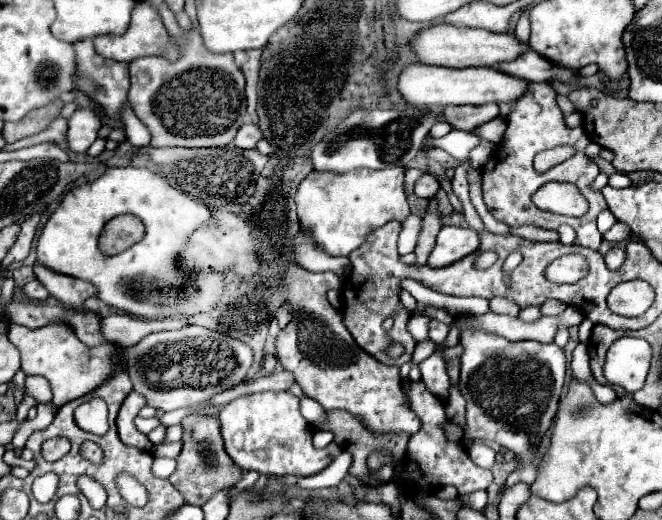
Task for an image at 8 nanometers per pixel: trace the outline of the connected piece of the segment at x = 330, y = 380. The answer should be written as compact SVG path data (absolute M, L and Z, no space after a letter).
M286 266L284 270L286 270L286 284L284 284L286 302L294 304L294 320L278 334L276 350L278 350L278 360L282 362L282 366L286 370L294 372L296 382L300 384L304 394L308 398L316 400L326 410L346 410L346 412L354 414L356 418L360 418L364 422L364 428L368 428L370 432L376 432L376 434L386 434L386 432L414 434L416 430L420 430L418 416L412 414L412 410L406 406L400 370L394 366L384 366L384 364L376 362L360 346L356 346L350 332L344 328L342 312L332 308L330 302L326 300L326 292L330 288L342 288L342 280L334 272L314 274L314 272L296 268L296 266Z

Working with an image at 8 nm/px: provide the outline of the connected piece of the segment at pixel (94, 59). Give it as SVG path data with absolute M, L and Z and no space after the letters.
M82 40L82 42L76 42L74 44L74 50L76 50L76 62L78 62L78 68L76 68L76 80L74 84L86 92L96 104L100 104L106 112L106 116L110 118L120 118L120 110L124 106L124 100L128 94L128 88L130 88L130 80L128 80L128 64L126 62L114 62L114 60L108 60L108 58L102 58L100 54L96 54L94 46L92 46L92 40Z

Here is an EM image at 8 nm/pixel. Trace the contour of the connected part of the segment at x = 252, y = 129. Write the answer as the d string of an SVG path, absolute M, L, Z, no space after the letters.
M244 124L240 126L236 138L234 138L234 146L240 146L240 148L254 148L256 142L262 138L262 132L256 124Z

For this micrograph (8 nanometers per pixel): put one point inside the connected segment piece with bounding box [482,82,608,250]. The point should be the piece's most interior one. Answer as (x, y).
(535, 124)

